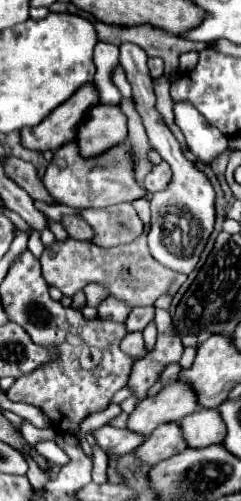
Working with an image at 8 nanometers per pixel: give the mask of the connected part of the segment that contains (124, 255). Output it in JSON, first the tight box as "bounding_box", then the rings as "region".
{"bounding_box":[40,235,186,307],"region":[[[140,235],[136,241],[128,245],[118,245],[110,249],[96,247],[88,241],[76,241],[76,239],[64,239],[54,241],[50,247],[44,249],[40,257],[42,275],[44,281],[50,287],[58,287],[64,295],[72,297],[80,289],[84,289],[88,283],[102,283],[108,287],[108,291],[124,299],[130,307],[142,307],[142,305],[154,305],[154,301],[160,295],[176,295],[176,291],[186,281],[186,275],[180,275],[176,271],[170,271],[168,267],[160,265],[148,251],[146,235]]]}

